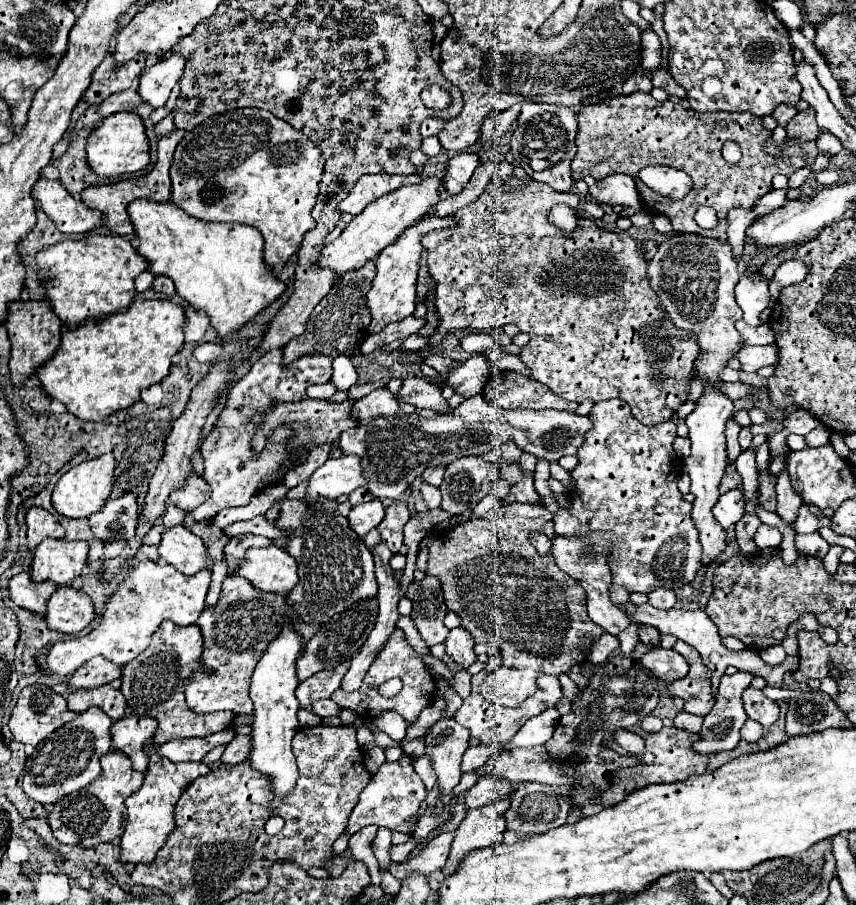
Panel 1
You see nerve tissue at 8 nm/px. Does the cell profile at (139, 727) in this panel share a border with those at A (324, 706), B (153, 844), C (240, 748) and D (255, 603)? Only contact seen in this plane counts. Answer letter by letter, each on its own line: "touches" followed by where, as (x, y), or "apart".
A: apart
B: touches (147, 755)
C: apart
D: apart

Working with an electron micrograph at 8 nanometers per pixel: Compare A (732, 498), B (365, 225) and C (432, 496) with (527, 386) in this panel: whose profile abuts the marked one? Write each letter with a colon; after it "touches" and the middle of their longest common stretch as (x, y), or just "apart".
A: apart
B: apart
C: apart

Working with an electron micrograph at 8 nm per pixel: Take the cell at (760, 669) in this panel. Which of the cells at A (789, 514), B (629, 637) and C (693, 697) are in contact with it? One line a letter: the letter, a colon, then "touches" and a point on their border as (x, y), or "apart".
A: apart
B: touches (636, 621)
C: touches (702, 661)

